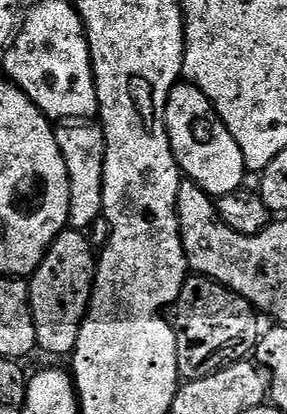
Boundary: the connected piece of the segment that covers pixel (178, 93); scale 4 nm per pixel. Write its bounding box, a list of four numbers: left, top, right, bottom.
[164,80,246,200]

